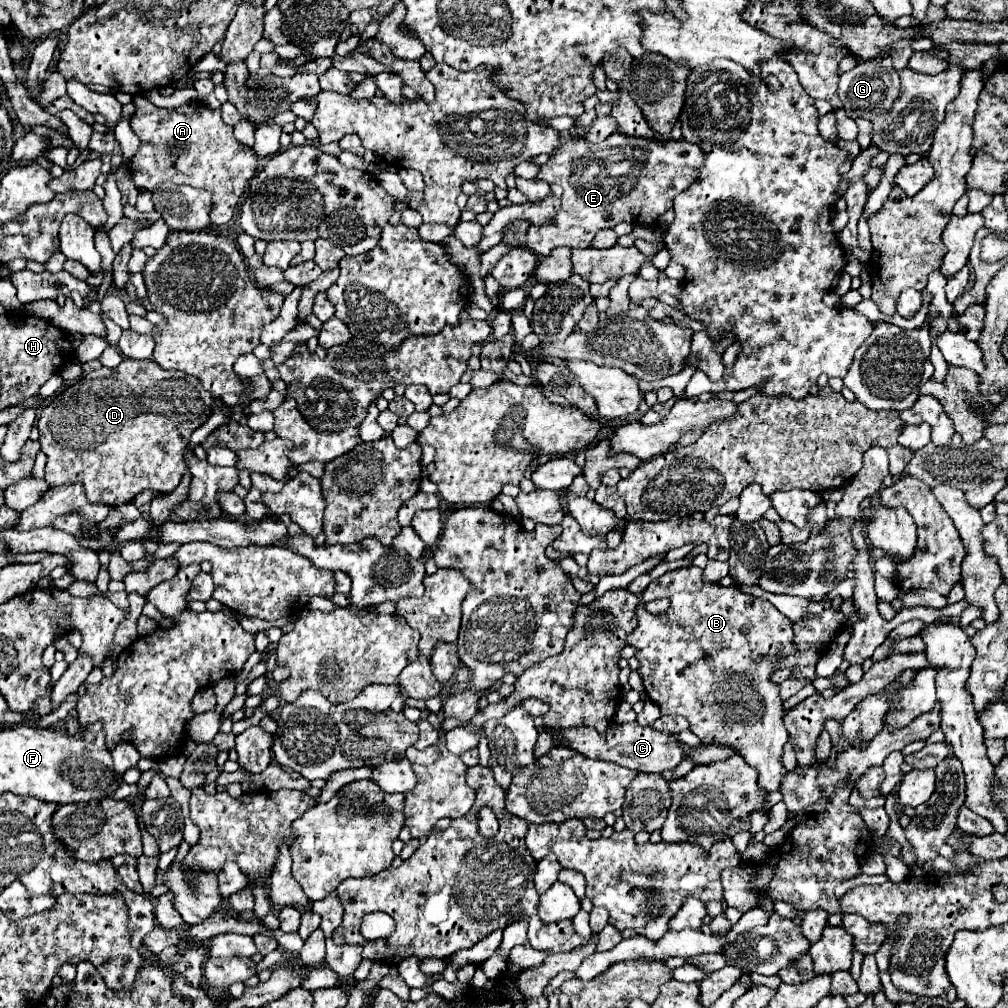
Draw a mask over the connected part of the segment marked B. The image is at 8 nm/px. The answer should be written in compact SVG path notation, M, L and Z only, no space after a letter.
M696 566L678 568L666 572L642 592L642 602L670 598L670 608L660 614L648 614L642 606L636 610L638 626L628 636L628 644L640 648L640 676L646 694L652 702L660 706L662 714L680 714L690 722L690 730L706 744L728 744L736 748L742 758L758 770L760 786L766 792L778 790L784 776L782 748L788 740L788 730L784 728L784 706L780 698L780 686L770 680L776 670L776 658L790 656L796 652L792 644L792 622L780 614L768 600L744 594L738 588L724 588L716 582L704 582L702 570Z

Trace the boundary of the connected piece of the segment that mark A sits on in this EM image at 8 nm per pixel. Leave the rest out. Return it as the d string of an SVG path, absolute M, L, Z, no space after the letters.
M136 96L133 97L133 103L136 104L136 112L132 114L130 124L132 124L134 134L140 138L140 148L132 156L132 160L128 164L128 170L132 174L132 180L134 180L136 188L152 192L162 182L188 184L188 186L204 188L204 190L212 192L212 196L214 196L212 198L212 212L210 212L212 214L212 224L216 224L216 226L226 224L232 218L234 206L238 204L240 196L246 192L246 186L248 186L248 182L254 176L254 170L258 166L254 150L240 144L234 138L232 126L222 122L220 110L210 110L202 102L190 102L190 104L180 106L180 108L158 108L150 100L146 100L142 96Z

